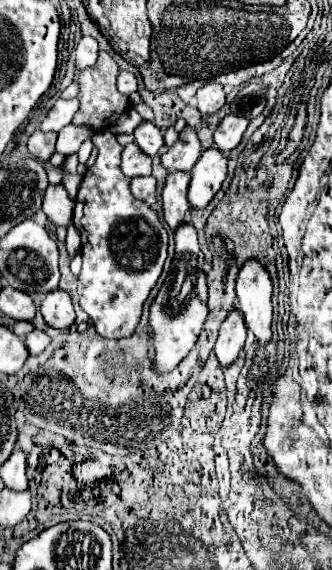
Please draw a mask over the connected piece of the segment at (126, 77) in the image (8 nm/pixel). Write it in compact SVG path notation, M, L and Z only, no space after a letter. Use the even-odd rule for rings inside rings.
M124 69L120 71L120 75L118 75L118 91L124 93L124 95L130 95L130 93L136 91L136 77L134 77L134 73L124 71Z

